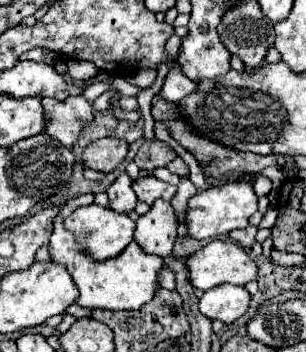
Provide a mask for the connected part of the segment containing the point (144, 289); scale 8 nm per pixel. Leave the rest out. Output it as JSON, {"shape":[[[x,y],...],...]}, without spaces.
{"shape":[[[80,195],[76,199],[70,199],[62,211],[58,213],[54,221],[54,233],[50,237],[50,261],[64,265],[68,273],[72,275],[80,295],[76,297],[76,305],[86,309],[110,309],[110,311],[122,311],[122,309],[140,309],[150,297],[154,297],[158,287],[158,271],[162,269],[164,259],[152,257],[148,253],[142,253],[138,249],[138,243],[130,243],[118,257],[112,257],[110,261],[94,261],[82,245],[76,243],[76,239],[64,229],[62,219],[70,215],[76,207],[82,207],[86,203],[92,203],[94,195]]]}

